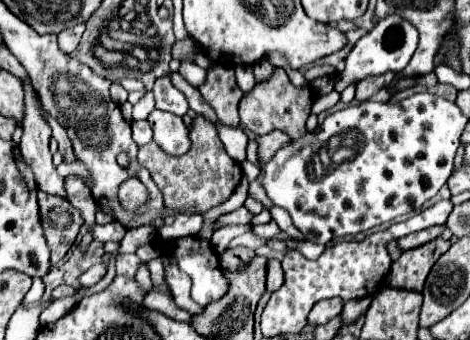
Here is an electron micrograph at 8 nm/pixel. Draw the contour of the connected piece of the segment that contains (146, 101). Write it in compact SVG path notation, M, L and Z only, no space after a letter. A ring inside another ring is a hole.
M146 92L146 94L133 105L132 119L134 121L146 120L149 114L155 109L155 99L153 93Z

